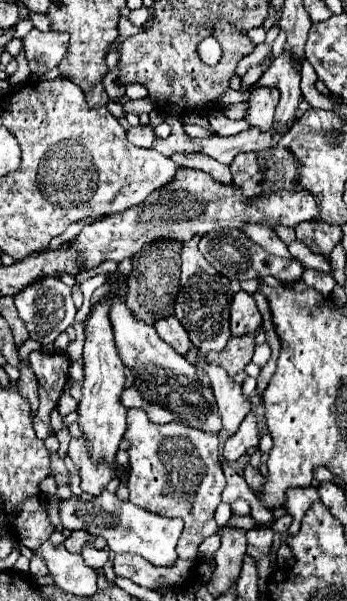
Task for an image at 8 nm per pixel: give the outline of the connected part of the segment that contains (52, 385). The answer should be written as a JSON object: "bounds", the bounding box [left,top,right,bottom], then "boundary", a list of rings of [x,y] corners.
{"bounds":[29,351,69,439],"boundary":[[[33,351],[29,355],[29,365],[39,381],[39,411],[33,417],[33,429],[37,437],[47,439],[51,435],[49,413],[55,409],[59,395],[63,393],[65,381],[69,377],[69,357],[65,353],[43,355],[41,351]]]}

